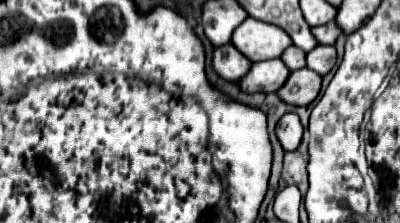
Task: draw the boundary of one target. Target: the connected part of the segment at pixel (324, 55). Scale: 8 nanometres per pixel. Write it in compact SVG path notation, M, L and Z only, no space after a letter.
M318 45L310 53L306 53L306 67L316 71L318 75L326 75L334 65L336 65L334 45Z

